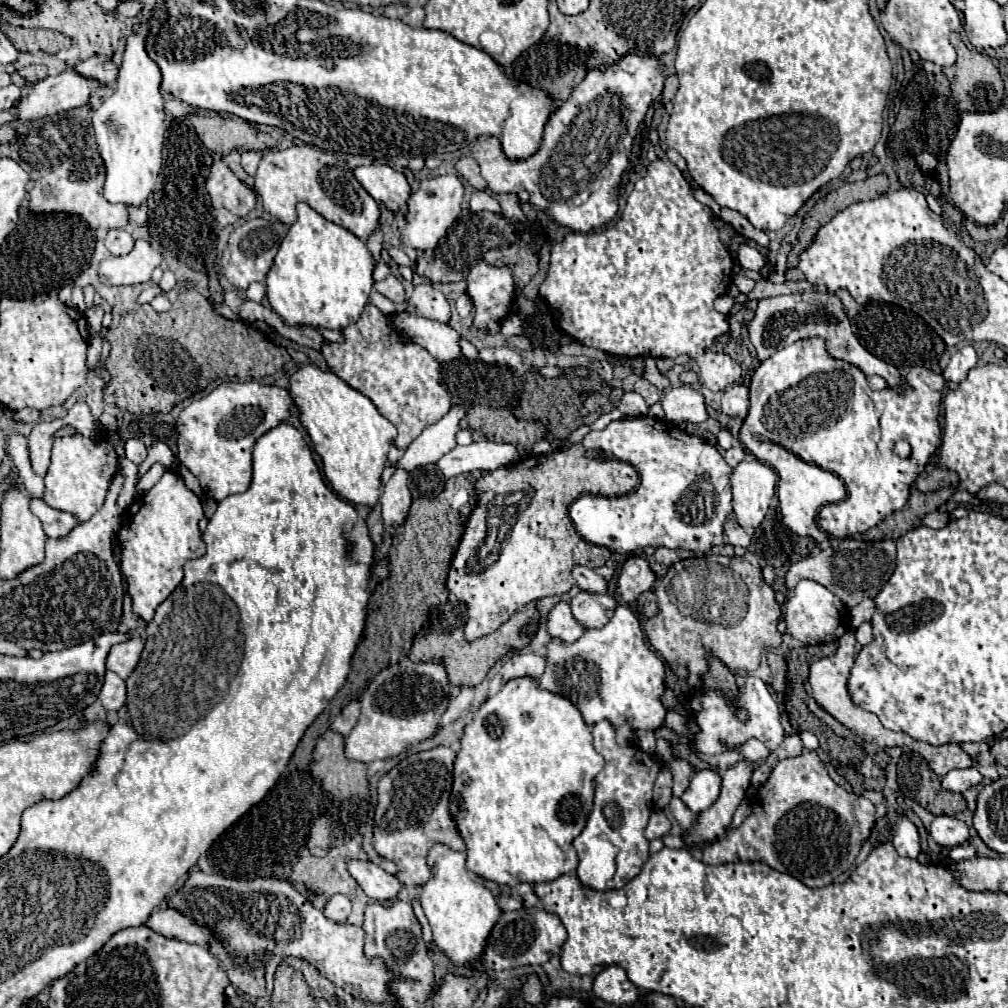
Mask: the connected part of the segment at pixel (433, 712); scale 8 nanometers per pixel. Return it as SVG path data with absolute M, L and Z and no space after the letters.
M419 662L405 668L389 666L381 670L361 694L361 718L345 740L345 756L359 762L383 760L399 756L405 746L433 738L449 700L451 684L441 662Z

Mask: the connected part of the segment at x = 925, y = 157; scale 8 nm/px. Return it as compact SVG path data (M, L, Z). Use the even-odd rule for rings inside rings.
M921 152L921 154L915 156L915 160L917 160L917 168L919 168L923 174L933 174L935 164L937 164L937 160L935 160L933 154L929 154L929 152Z

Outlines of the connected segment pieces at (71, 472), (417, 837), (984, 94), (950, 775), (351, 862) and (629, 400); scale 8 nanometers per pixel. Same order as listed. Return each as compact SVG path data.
M83 434L55 438L51 466L45 474L45 500L55 510L71 512L77 518L77 522L83 524L105 504L107 488L117 472L119 460L111 440L103 436L83 436Z
M437 746L427 752L413 754L401 760L391 772L379 780L379 804L375 810L375 850L397 864L401 884L421 886L429 880L431 872L425 864L427 852L435 842L445 842L455 850L465 850L463 838L455 828L449 814L449 796L453 780L455 752Z
M957 32L951 34L951 44L957 50L957 62L949 72L951 76L949 82L959 110L997 110L997 106L1003 102L1005 90L1003 90L1003 78L999 70L993 66L991 58L977 50L969 50Z
M965 768L965 770L951 770L941 778L941 786L949 792L955 794L963 794L965 790L969 790L971 786L981 782L981 774L975 768Z
M349 858L347 860L347 872L357 880L357 884L361 886L361 890L377 900L377 902L385 902L385 900L395 900L397 892L401 888L399 880L391 874L387 874L379 864L371 862L371 860L359 860L359 858Z
M625 392L618 406L621 418L647 416L647 404L637 392Z

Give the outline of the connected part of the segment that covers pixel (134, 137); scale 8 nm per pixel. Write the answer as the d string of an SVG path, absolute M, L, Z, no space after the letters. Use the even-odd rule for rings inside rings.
M141 24L135 28L135 34L129 36L117 76L117 90L93 114L99 154L107 168L103 196L113 204L125 206L141 206L149 200L149 196L155 192L157 176L163 164L161 154L165 142L165 114L163 98L159 94L161 72L145 52L147 34L149 24Z

